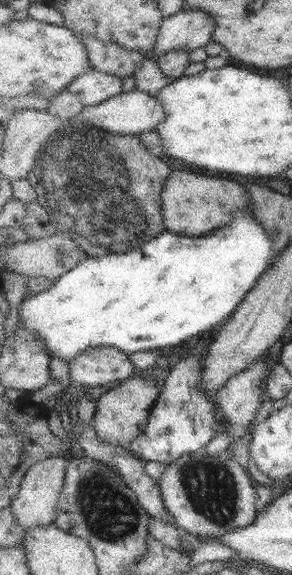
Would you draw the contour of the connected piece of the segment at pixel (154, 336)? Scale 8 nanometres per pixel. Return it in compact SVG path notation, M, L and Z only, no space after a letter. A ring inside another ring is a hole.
M239 211L233 215L234 219L228 227L221 227L216 232L213 231L210 235L205 235L201 238L186 238L185 236L178 236L166 230L161 236L153 238L151 242L146 242L137 250L107 254L107 256L101 256L101 258L99 256L86 258L79 265L75 266L75 268L69 270L67 274L57 279L48 290L37 293L32 297L26 297L19 312L20 326L30 331L35 331L38 337L46 342L50 355L62 358L68 364L78 354L84 353L84 350L91 347L108 346L122 350L125 354L133 354L134 352L177 346L185 341L194 341L199 338L199 334L209 332L209 330L213 330L219 324L223 324L224 326L234 316L234 313L240 308L240 304L245 300L245 297L257 286L260 278L264 276L265 271L274 262L274 242L272 236L256 219L255 215L249 211Z

